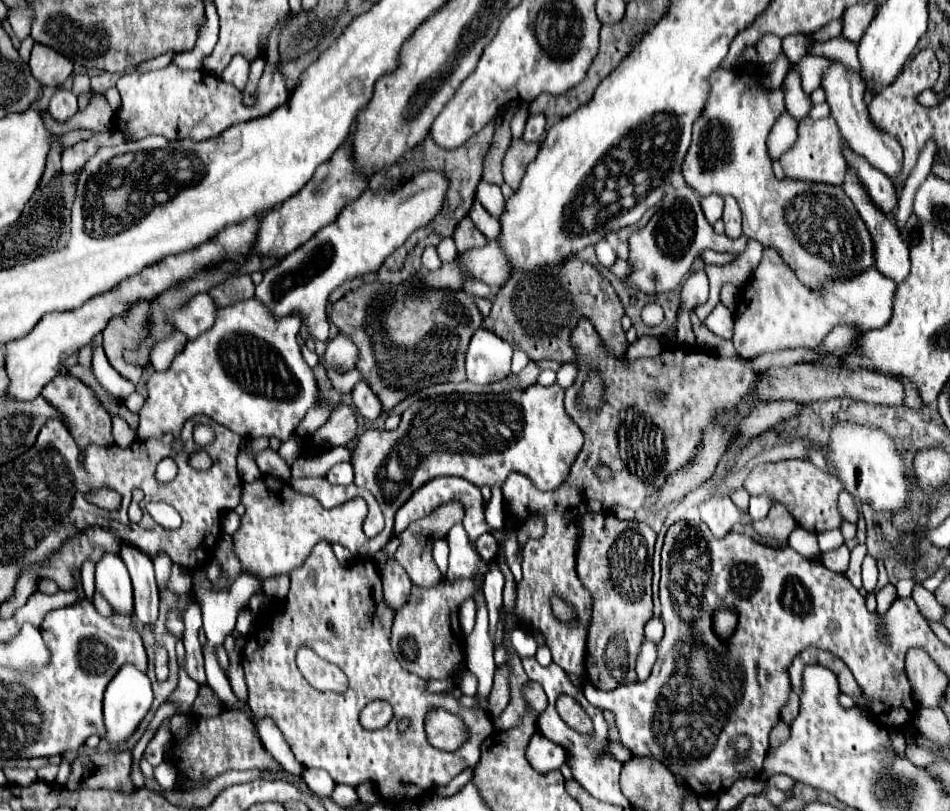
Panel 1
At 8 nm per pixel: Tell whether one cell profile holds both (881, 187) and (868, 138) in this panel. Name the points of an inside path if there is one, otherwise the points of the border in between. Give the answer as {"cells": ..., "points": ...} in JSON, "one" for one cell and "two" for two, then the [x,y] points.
{"cells":"two","points":[[852,151],[855,155],[860,155],[863,159],[866,159],[875,169],[880,169],[881,173],[887,175],[894,183],[894,186],[899,189]]}

